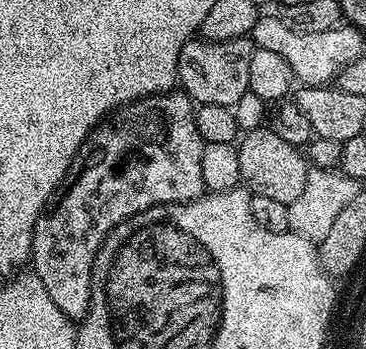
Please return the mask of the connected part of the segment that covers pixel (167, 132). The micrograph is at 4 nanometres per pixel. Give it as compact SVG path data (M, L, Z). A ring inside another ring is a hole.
M181 90L157 92L155 96L134 100L101 121L71 160L60 191L34 224L30 247L33 272L44 282L44 290L48 290L52 302L64 310L69 320L80 322L90 311L94 259L112 229L135 212L143 212L157 204L185 204L206 192L204 174L200 174L204 144L200 130L196 130L195 107L194 101Z

